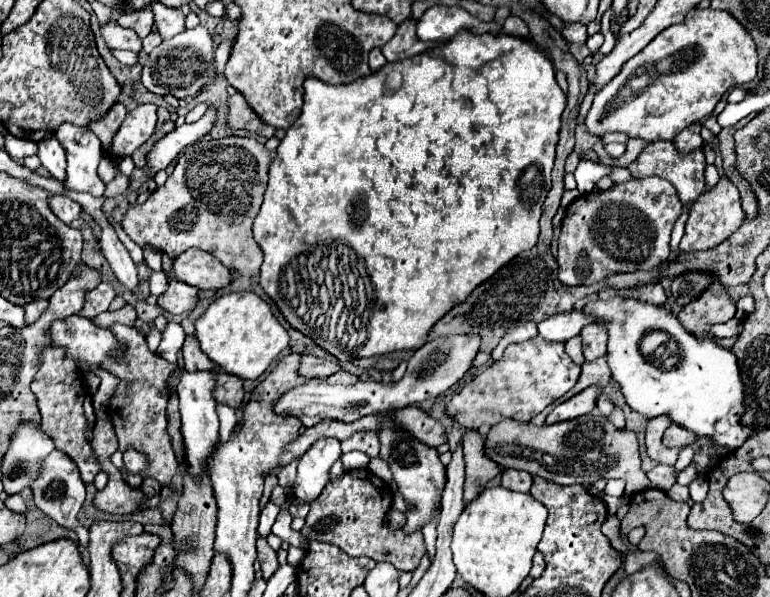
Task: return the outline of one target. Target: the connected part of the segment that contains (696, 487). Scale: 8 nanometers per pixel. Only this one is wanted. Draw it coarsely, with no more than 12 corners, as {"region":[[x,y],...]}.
{"region":[[695,478],[689,486],[691,500],[703,502],[707,498],[707,480]]}

